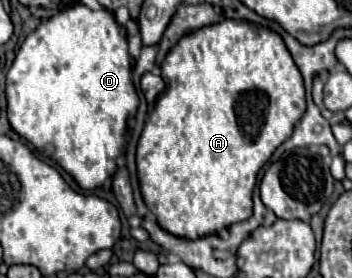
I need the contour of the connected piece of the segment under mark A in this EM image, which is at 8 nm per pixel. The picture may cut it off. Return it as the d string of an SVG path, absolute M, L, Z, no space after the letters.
M222 20L204 28L198 28L194 32L184 34L176 46L170 48L170 52L166 54L162 66L162 80L166 82L166 90L160 94L154 112L148 116L146 126L140 134L138 140L138 150L136 150L136 164L138 164L138 178L140 178L140 188L142 188L142 196L144 202L148 206L148 210L156 216L158 224L172 232L174 236L188 236L188 238L196 238L196 236L206 236L212 234L220 228L226 228L234 222L246 220L248 216L252 216L252 188L256 184L256 176L260 172L260 168L270 160L270 156L274 154L274 150L292 136L294 124L302 118L302 114L306 112L306 100L304 100L304 82L300 76L300 70L296 68L284 40L280 34L266 30L264 26L252 26L250 22L244 20Z

